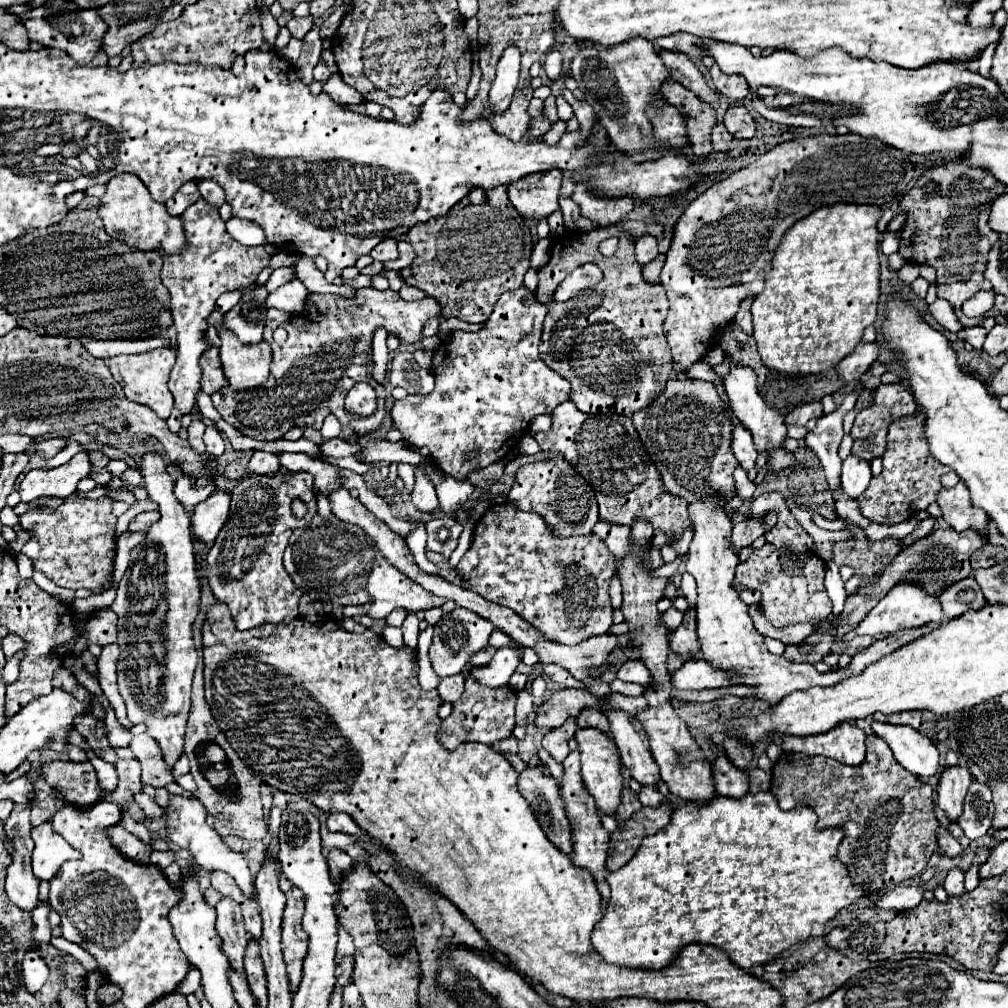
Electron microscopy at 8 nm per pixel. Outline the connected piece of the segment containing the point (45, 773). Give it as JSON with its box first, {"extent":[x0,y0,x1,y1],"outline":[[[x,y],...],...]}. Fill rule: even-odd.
{"extent":[39,761,99,807],"outline":[[[45,761],[39,769],[41,777],[51,785],[61,789],[67,803],[77,807],[89,807],[99,801],[99,783],[89,761]]]}

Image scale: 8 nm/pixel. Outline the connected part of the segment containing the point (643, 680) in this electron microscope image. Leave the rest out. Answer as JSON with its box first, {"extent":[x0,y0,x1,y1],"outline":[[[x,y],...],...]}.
{"extent":[617,659,653,687],"outline":[[[639,659],[627,661],[627,663],[619,669],[617,677],[619,677],[621,681],[639,683],[639,685],[643,685],[643,687],[647,687],[647,685],[653,681],[651,675],[649,675],[649,669],[647,669],[647,667],[643,665],[643,661],[639,661]]]}

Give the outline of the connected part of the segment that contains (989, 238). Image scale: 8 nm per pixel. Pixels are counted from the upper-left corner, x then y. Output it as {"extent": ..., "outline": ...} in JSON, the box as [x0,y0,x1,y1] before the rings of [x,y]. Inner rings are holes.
{"extent":[899,163,1007,327],"outline":[[[947,163],[933,169],[927,169],[917,183],[903,195],[899,213],[903,213],[905,225],[899,229],[899,255],[913,263],[913,257],[921,257],[925,265],[937,269],[937,295],[947,299],[959,323],[963,327],[979,325],[981,317],[967,319],[961,311],[963,301],[973,297],[981,289],[991,289],[991,283],[985,281],[985,259],[999,239],[989,227],[989,207],[991,199],[999,197],[1007,187],[1003,187],[987,169],[965,169],[965,163]],[[927,183],[933,183],[937,191],[927,191]]]}

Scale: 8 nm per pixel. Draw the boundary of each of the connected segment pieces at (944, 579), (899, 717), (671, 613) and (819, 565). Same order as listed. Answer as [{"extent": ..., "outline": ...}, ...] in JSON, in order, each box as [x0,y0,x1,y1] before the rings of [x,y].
[{"extent":[833,529,987,627],"outline":[[[935,529],[931,535],[927,535],[925,539],[919,539],[915,541],[913,545],[909,545],[907,549],[903,549],[895,559],[893,563],[883,571],[883,575],[879,577],[879,581],[875,585],[869,585],[865,587],[865,597],[847,597],[845,601],[845,609],[843,613],[833,619],[833,627],[841,627],[841,625],[851,625],[851,627],[857,627],[865,615],[881,601],[883,595],[887,595],[887,591],[897,585],[899,581],[915,581],[919,583],[925,591],[929,591],[931,595],[935,595],[937,591],[941,591],[943,587],[955,583],[957,579],[965,579],[967,575],[961,575],[961,563],[967,563],[969,555],[977,549],[981,549],[985,543],[987,543],[987,535],[979,535],[979,531],[963,531],[963,533],[957,533],[955,529]]]},{"extent":[885,711,921,729],"outline":[[[901,711],[893,715],[885,715],[887,723],[897,723],[897,725],[909,725],[913,729],[919,729],[921,725],[921,711]]]},{"extent":[660,605,684,633],"outline":[[[672,605],[667,611],[661,614],[660,623],[667,628],[668,633],[673,632],[683,621],[684,613]]]},{"extent":[733,543,831,627],"outline":[[[765,543],[761,549],[755,549],[747,561],[737,565],[737,575],[735,575],[733,587],[737,591],[743,591],[743,589],[761,591],[759,609],[763,611],[763,615],[767,617],[767,621],[773,627],[787,627],[787,625],[797,625],[797,623],[815,623],[817,625],[831,615],[831,599],[827,597],[823,577],[825,577],[825,561],[819,559],[815,553],[791,555],[791,551],[779,551],[777,547],[771,547],[771,543]]]}]

